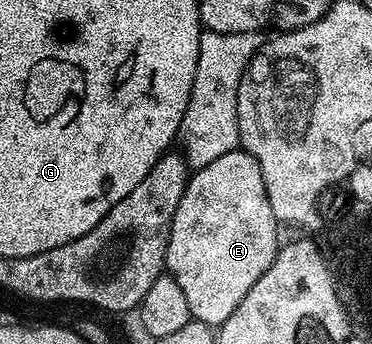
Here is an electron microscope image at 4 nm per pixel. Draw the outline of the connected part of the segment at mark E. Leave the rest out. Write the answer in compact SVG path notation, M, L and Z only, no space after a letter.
M238 147L227 155L219 155L215 163L207 163L190 176L185 184L183 199L179 199L179 207L175 207L175 219L167 239L165 273L179 283L194 322L205 327L220 327L231 311L243 303L243 295L255 287L259 275L263 275L275 259L279 248L277 228L278 219L271 211L267 187L263 187L263 171L259 171L259 163L255 163L255 159L244 149Z

